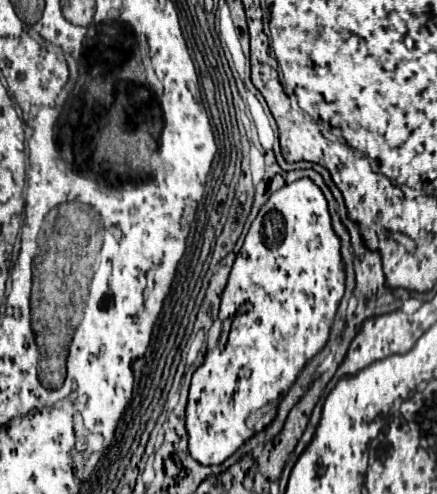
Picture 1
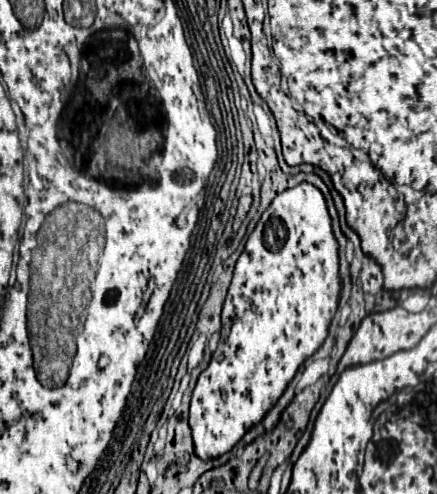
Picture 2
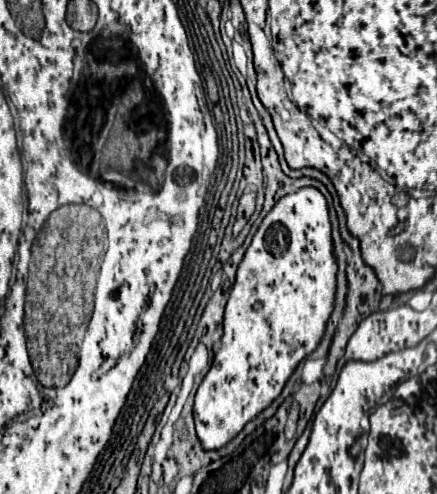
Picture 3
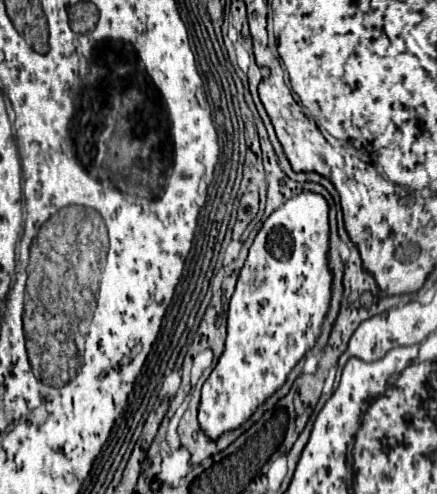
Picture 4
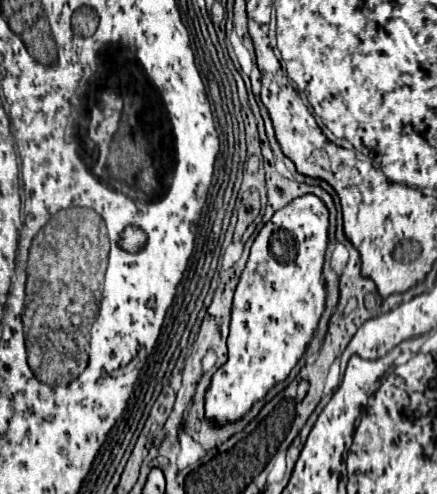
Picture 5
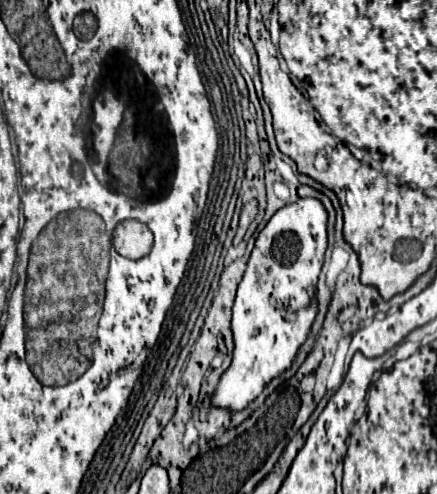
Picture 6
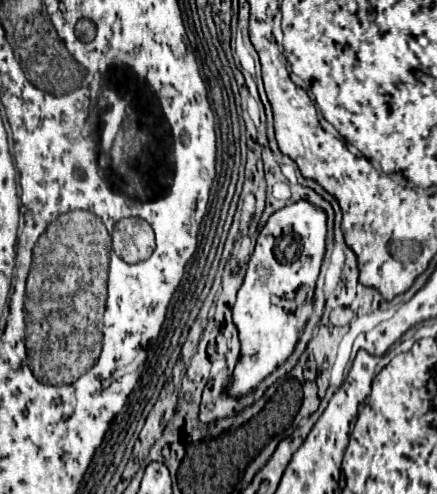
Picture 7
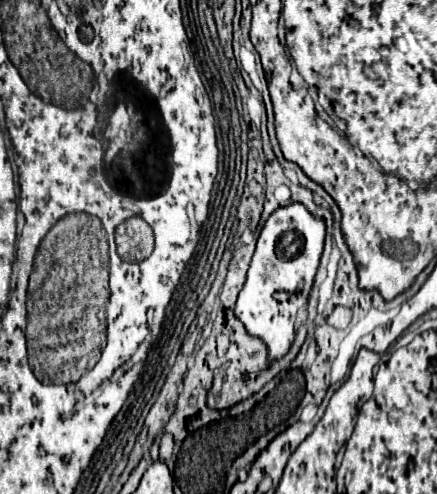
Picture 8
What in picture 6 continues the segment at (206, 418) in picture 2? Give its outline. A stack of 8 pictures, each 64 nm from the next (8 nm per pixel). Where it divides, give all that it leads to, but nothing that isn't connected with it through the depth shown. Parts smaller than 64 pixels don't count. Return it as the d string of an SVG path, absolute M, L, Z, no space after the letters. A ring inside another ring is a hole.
M300 198L298 202L280 208L258 234L254 244L256 248L250 254L232 308L232 334L234 334L232 364L218 380L218 386L210 398L212 406L224 408L228 412L240 412L262 394L262 390L270 380L278 378L282 372L286 372L292 366L318 314L316 284L326 252L326 222L328 222L328 212L320 200Z

